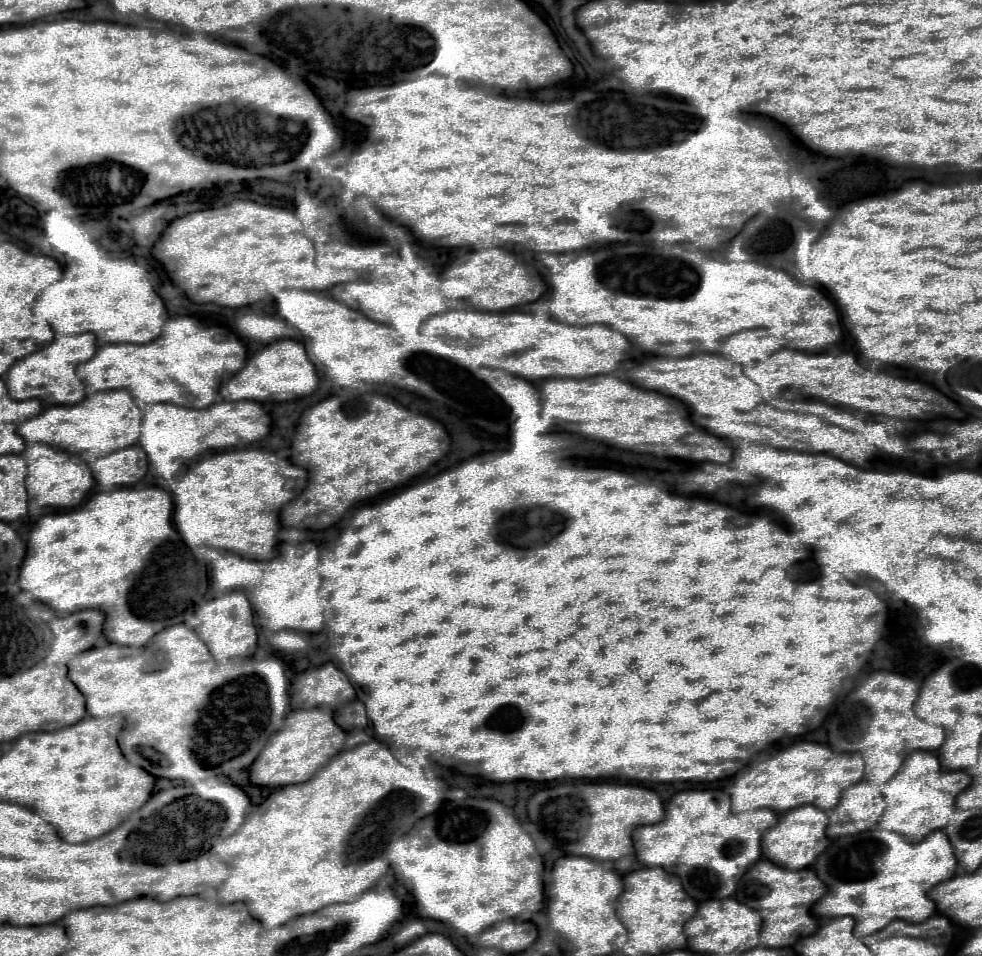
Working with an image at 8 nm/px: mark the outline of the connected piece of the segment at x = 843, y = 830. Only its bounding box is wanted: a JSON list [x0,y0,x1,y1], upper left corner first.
[827,780,885,838]

